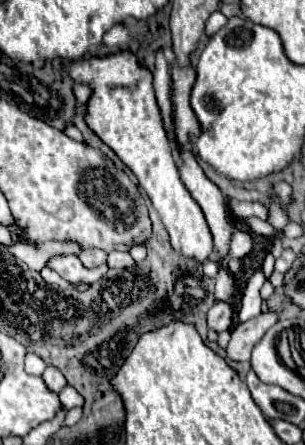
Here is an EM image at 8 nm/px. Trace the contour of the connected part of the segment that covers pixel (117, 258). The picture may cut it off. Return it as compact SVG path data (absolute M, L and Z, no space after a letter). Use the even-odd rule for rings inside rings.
M112 252L108 256L108 266L110 268L126 268L126 266L134 266L134 260L128 252Z

